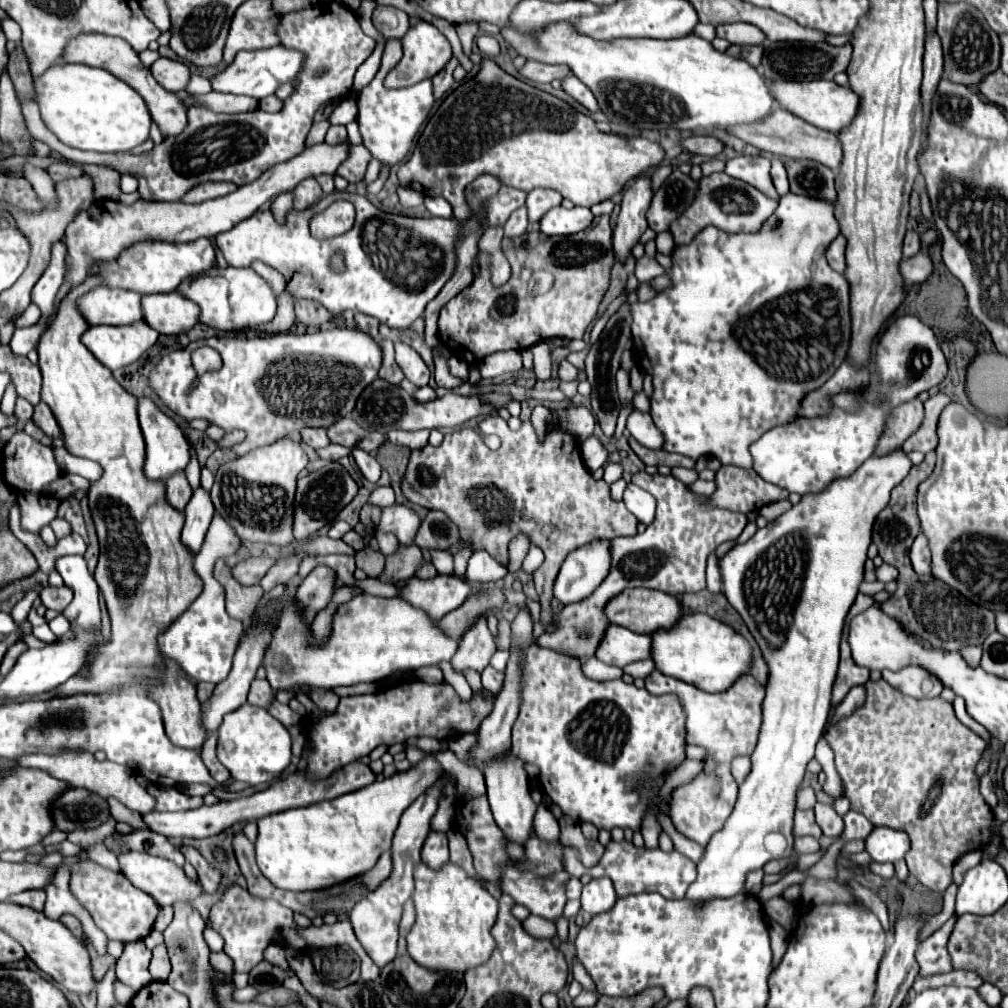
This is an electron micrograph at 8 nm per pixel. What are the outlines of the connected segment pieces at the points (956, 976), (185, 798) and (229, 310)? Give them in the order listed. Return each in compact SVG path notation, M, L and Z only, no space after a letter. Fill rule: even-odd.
M952 969L948 973L938 973L932 977L918 977L914 981L914 989L922 991L924 987L940 987L940 985L958 985L958 987L974 987L978 989L982 985L982 977L972 971L964 969Z
M148 785L146 791L156 799L154 811L188 811L202 805L202 797L190 797L176 787L162 787L162 785Z
M216 267L200 277L188 279L184 285L180 285L178 291L190 301L198 303L200 323L220 331L242 331L246 327L264 325L276 315L276 293L272 293L272 287L252 269Z

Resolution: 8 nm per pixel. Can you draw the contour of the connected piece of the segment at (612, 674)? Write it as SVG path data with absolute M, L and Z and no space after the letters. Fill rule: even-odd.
M592 657L592 659L588 659L588 661L582 663L582 673L588 679L594 679L594 681L612 681L612 679L620 679L622 677L622 669L620 667L604 665L596 657Z

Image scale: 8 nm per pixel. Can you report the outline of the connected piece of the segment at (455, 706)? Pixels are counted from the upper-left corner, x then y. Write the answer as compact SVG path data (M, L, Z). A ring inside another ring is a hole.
M402 683L396 687L380 689L374 695L342 697L334 715L324 717L312 725L310 739L314 749L308 765L318 775L330 775L334 769L368 755L380 743L394 745L410 737L424 735L442 741L468 731L476 731L480 721L492 711L490 699L490 693L486 699L474 695L470 703L464 703L448 683Z

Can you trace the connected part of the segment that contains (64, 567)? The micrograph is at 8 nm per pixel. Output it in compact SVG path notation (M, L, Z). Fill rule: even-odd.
M84 555L60 557L56 561L56 571L62 575L64 583L74 591L74 599L64 611L70 623L78 627L100 625L100 591L94 581L94 575L88 571Z

